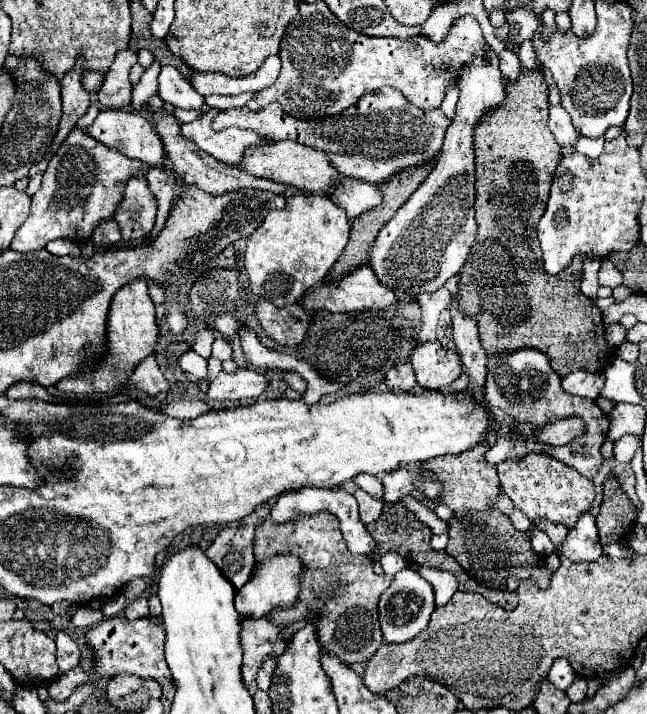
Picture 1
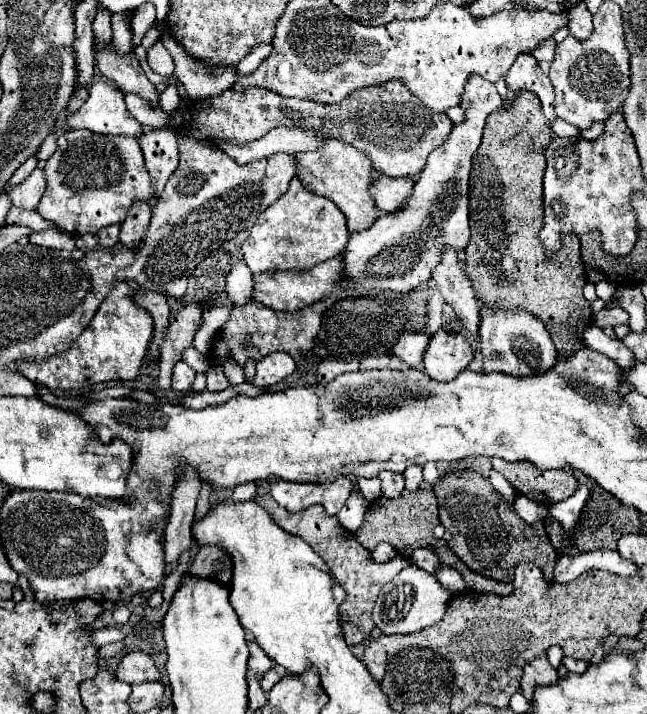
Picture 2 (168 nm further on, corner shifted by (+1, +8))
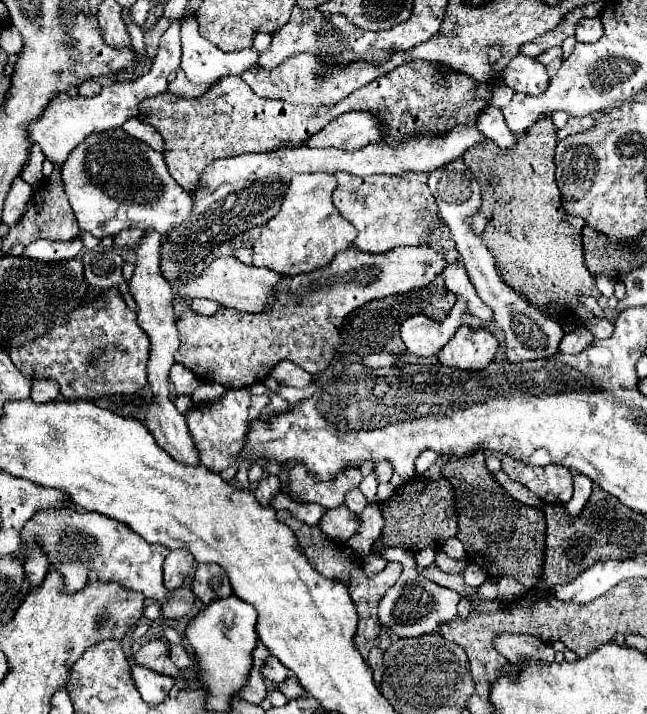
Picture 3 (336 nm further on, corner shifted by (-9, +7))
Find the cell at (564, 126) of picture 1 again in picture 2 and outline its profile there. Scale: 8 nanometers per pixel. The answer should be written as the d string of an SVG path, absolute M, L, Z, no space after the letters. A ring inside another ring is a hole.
M520 54L512 68L506 74L506 86L510 92L532 92L538 96L544 116L552 122L556 120L554 112L554 88L548 80L548 76L540 70L536 58L532 54Z

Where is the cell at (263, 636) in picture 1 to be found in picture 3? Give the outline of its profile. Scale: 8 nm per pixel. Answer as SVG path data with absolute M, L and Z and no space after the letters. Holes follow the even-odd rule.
M270 655L270 657L266 659L266 663L264 663L262 675L264 675L270 683L276 683L276 685L278 685L278 683L282 683L282 681L290 675L290 671L288 671L282 663L278 663L278 661L276 661L276 657L272 657L272 655Z

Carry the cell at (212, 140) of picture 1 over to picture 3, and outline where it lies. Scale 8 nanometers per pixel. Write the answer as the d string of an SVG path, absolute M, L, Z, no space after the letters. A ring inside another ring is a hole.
M368 111L360 113L344 113L308 137L304 143L286 143L286 147L336 147L336 149L362 149L362 145L370 145L380 139L380 131L376 129L376 117Z

